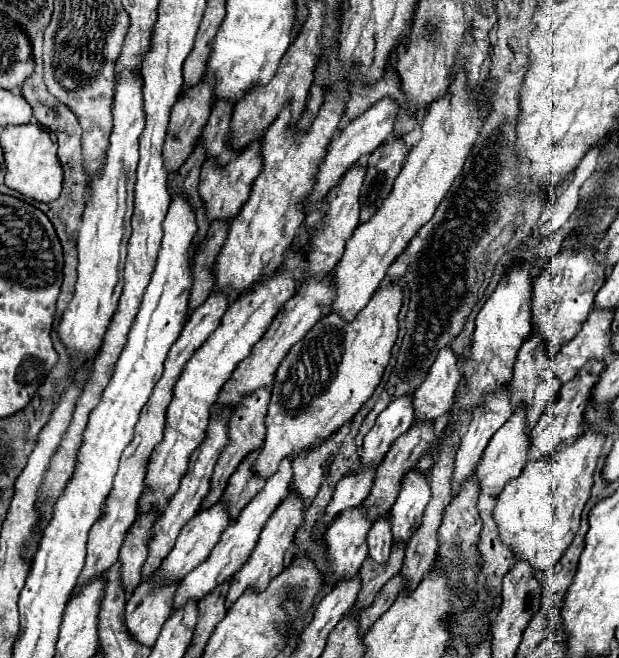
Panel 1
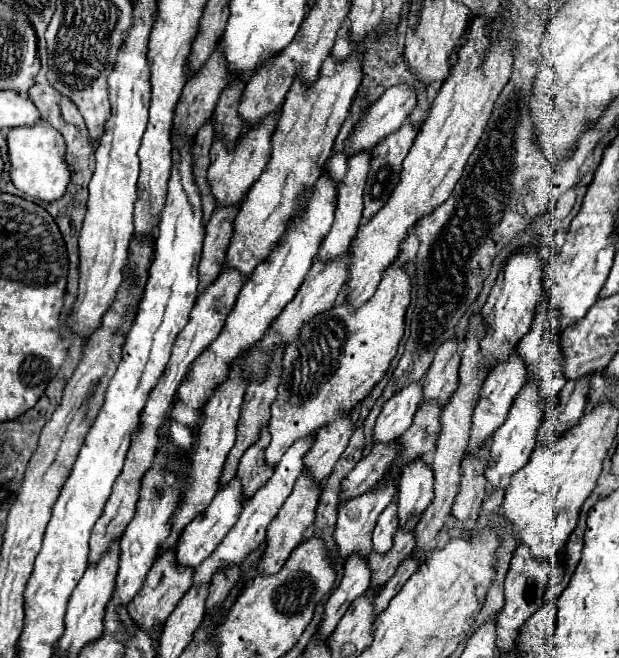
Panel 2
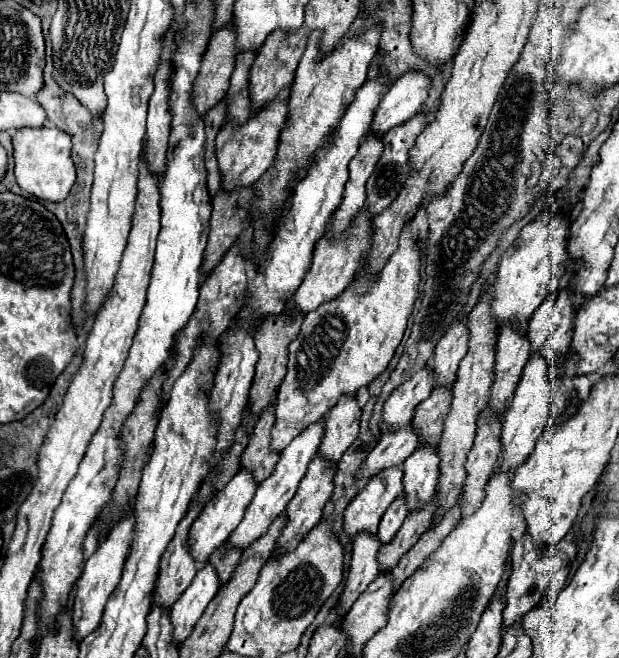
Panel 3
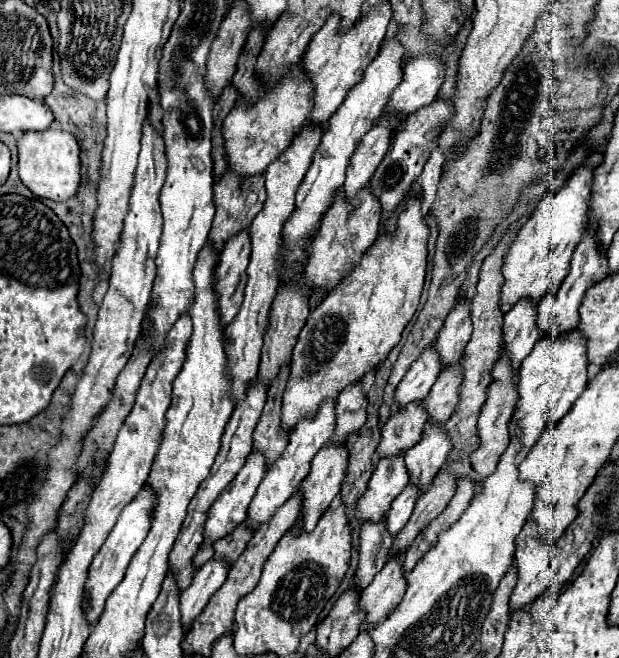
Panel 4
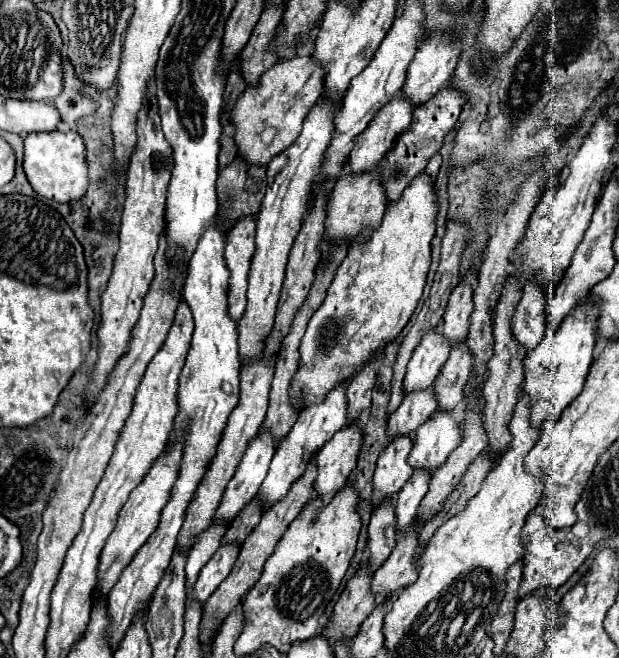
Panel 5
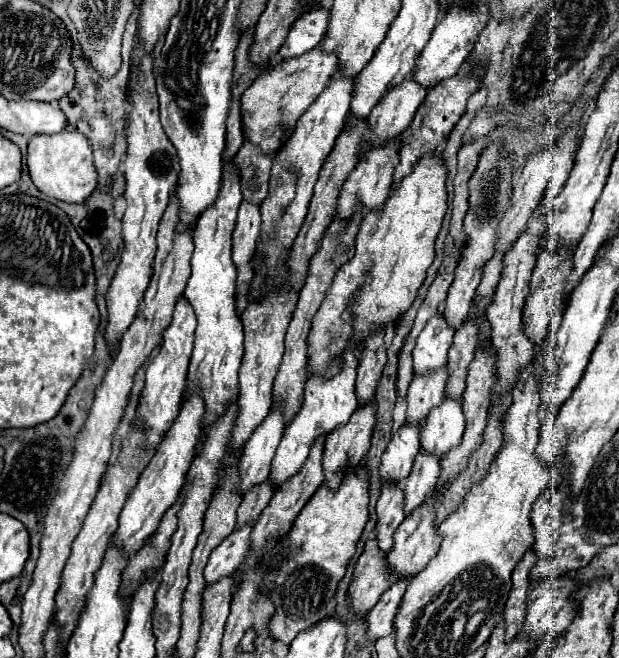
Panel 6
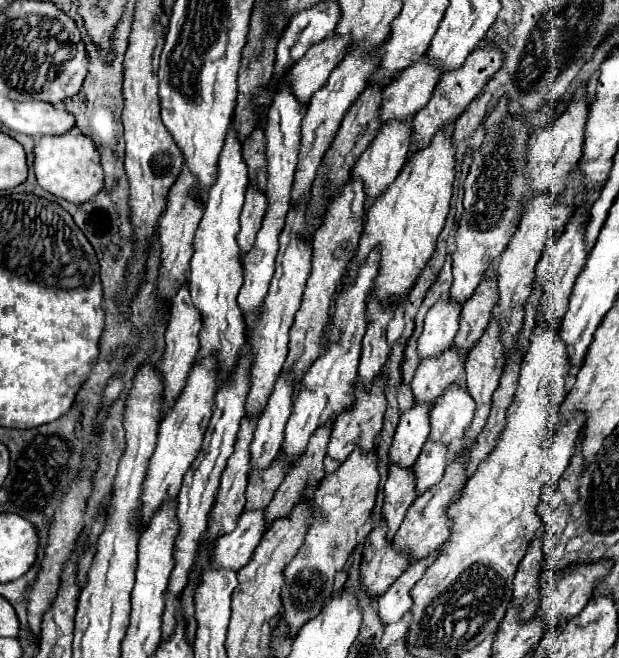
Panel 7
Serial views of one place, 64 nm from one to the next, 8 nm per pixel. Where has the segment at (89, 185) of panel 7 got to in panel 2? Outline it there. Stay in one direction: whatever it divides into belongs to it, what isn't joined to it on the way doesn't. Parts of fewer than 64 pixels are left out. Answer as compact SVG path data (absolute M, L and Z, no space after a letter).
M36 124L36 126L12 128L6 138L10 154L10 178L14 186L26 196L32 196L36 200L46 200L46 202L60 200L72 178L70 166L66 162L64 136L48 124Z

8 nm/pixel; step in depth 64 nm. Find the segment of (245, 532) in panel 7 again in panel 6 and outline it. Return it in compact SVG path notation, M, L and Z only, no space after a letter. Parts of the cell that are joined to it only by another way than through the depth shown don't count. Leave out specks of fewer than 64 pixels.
M256 522L244 524L240 530L226 536L210 554L210 560L204 570L206 584L212 584L212 580L218 580L220 576L230 576L238 570L238 566L246 560L250 552L250 536Z

